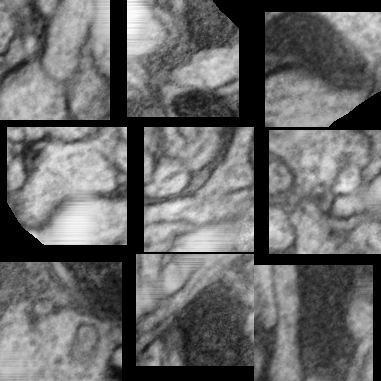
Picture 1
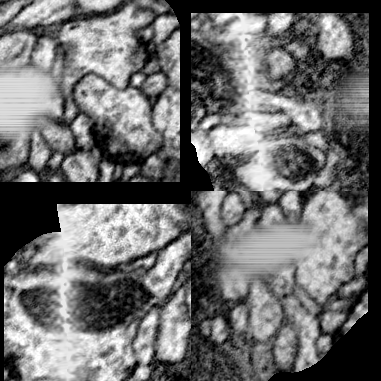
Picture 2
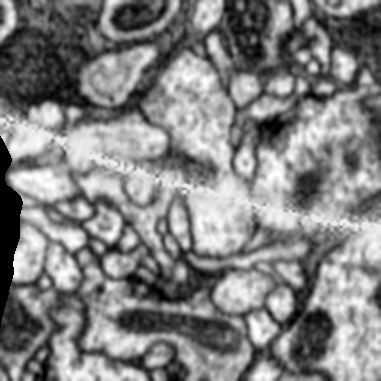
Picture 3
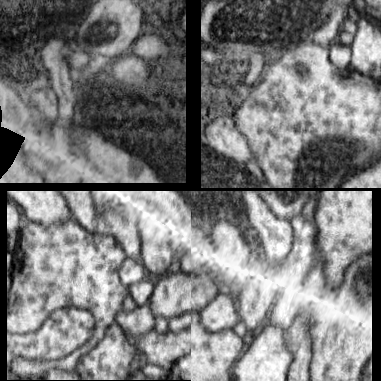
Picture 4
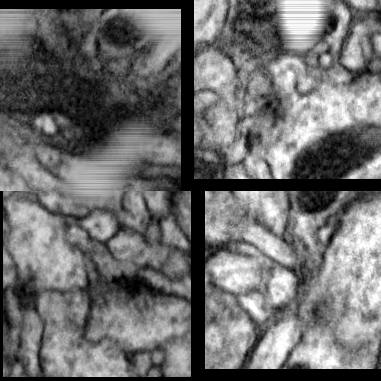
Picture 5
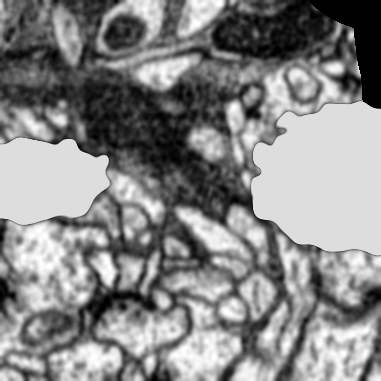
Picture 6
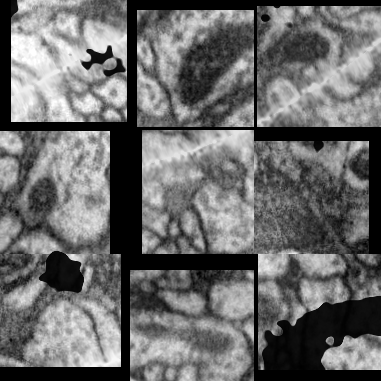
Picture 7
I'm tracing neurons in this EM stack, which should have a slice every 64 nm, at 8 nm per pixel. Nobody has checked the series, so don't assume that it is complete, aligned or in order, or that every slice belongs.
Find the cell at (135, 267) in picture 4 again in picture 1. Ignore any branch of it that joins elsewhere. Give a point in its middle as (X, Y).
(350, 182)

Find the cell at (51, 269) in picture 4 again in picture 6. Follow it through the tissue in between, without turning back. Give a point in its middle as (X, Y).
(50, 272)

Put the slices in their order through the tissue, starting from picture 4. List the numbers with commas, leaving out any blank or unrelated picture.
4, 1, 6, 2, 5, 7, 3

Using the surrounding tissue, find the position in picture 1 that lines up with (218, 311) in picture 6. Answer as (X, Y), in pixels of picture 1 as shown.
(122, 152)

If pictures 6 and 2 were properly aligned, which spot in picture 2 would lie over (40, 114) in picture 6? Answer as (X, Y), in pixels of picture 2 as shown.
(228, 343)

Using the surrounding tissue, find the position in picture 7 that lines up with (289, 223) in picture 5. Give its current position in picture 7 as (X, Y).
(164, 114)

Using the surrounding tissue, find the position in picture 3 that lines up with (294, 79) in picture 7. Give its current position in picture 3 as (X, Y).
(289, 67)

